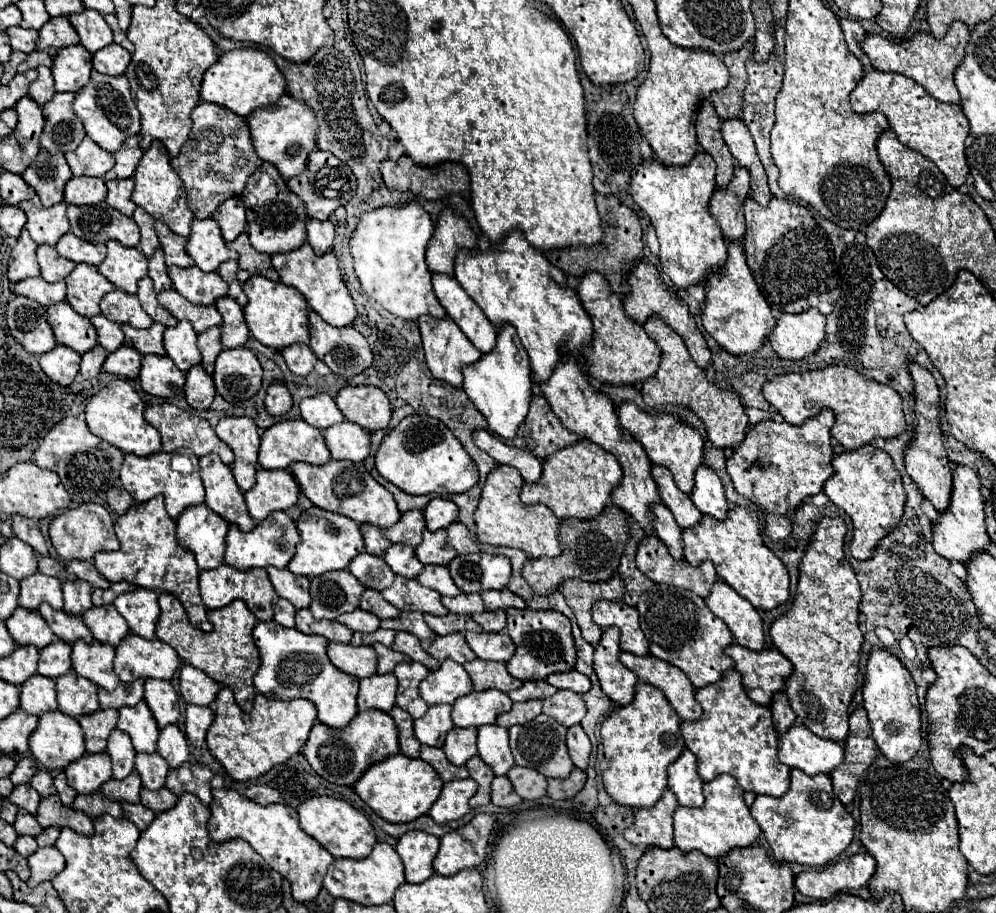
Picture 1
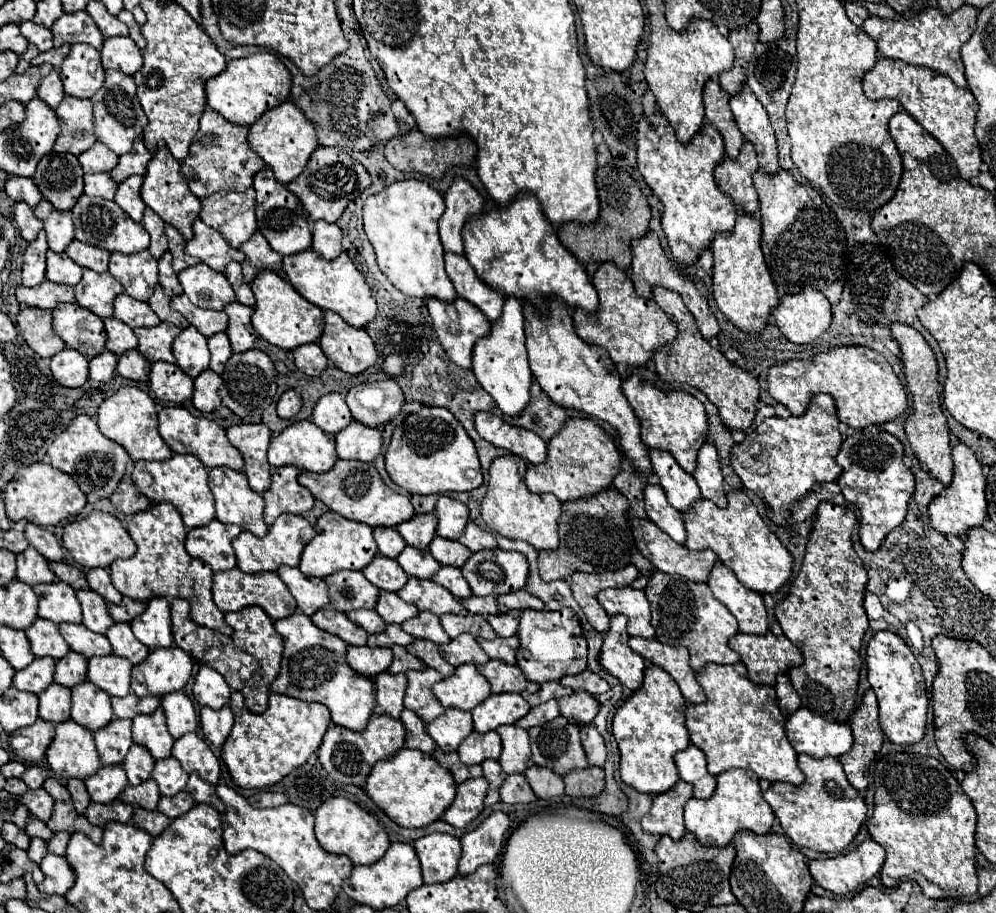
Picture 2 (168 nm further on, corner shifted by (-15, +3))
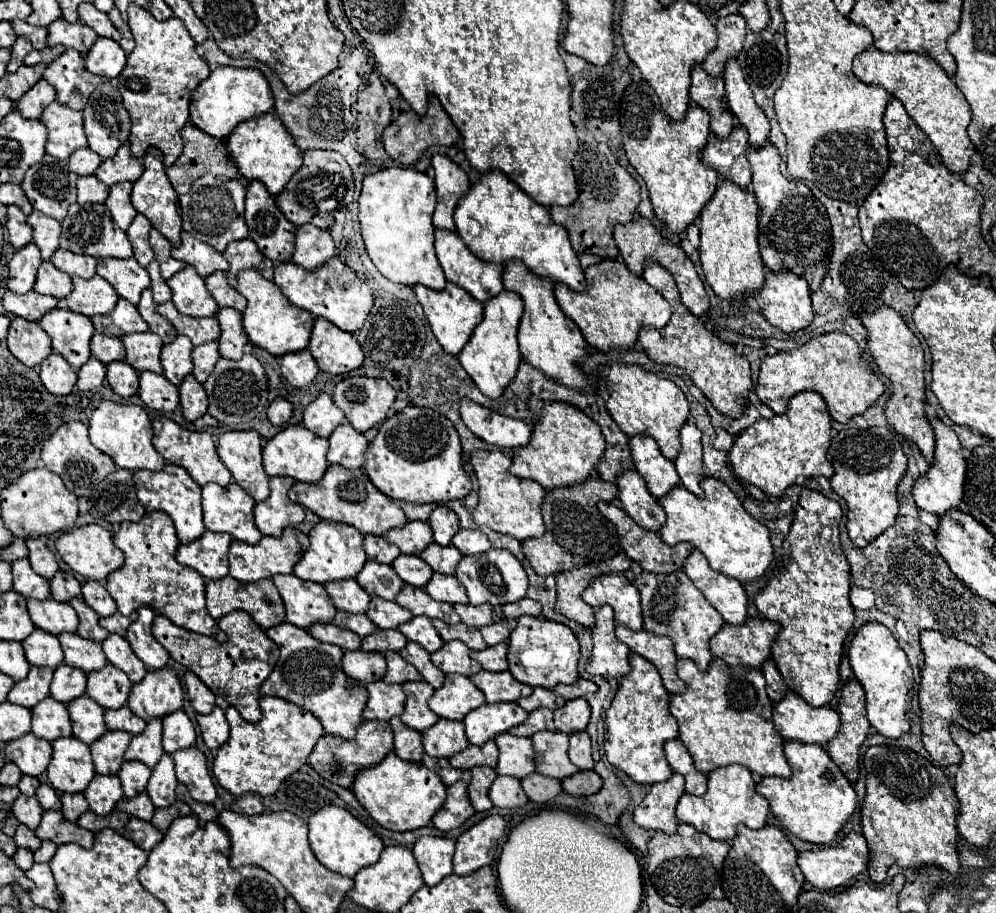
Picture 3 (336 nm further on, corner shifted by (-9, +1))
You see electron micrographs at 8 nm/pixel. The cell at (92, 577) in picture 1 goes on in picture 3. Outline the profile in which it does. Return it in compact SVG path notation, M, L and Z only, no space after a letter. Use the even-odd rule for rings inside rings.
M85 581L83 585L83 599L85 603L99 615L99 617L109 617L117 611L115 601L107 593L107 589L99 581Z

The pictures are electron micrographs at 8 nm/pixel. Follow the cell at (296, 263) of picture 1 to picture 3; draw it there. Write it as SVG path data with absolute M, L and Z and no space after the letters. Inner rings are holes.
M331 257L325 265L307 271L303 267L293 265L291 261L275 267L275 285L281 287L285 297L297 307L307 309L315 317L325 317L339 329L347 333L355 333L363 327L367 315L373 307L373 295L365 281L361 281L351 267L347 267L339 257Z

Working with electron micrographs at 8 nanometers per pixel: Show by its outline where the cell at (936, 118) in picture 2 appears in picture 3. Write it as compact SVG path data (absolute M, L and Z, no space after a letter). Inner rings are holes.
M867 49L853 59L853 73L863 83L885 87L893 97L903 103L911 119L927 133L931 143L937 147L943 165L951 173L967 171L971 155L975 153L975 147L967 135L971 111L957 85L953 85L951 77L941 69L935 59L929 59L929 55L921 53L883 53L877 49Z

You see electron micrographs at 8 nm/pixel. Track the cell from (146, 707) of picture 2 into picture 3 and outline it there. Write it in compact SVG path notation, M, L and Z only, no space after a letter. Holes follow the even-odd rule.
M127 705L121 709L107 709L105 723L109 731L127 731L129 735L141 735L141 731L145 729L145 721L133 715Z

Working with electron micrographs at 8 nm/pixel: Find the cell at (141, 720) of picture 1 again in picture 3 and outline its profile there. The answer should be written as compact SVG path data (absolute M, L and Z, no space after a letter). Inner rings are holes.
M151 719L147 723L147 729L131 739L129 749L125 751L125 759L141 761L149 769L153 769L163 753L165 751L161 747L161 719Z

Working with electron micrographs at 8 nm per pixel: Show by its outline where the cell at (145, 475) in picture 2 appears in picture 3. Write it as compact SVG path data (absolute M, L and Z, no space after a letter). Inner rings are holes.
M167 463L163 471L147 471L147 469L135 471L133 481L141 505L151 511L165 511L173 519L177 537L183 545L199 539L205 533L205 525L201 519L201 487L187 475L185 469Z

